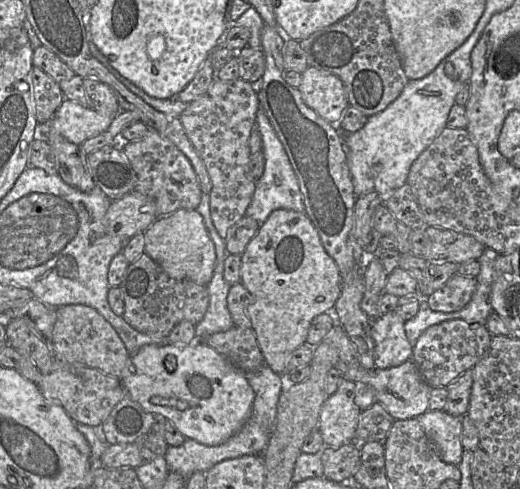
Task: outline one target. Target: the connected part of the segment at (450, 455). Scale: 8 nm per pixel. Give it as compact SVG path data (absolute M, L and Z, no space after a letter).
M428 410L416 417L441 459L458 466L462 461L462 420L445 411Z

